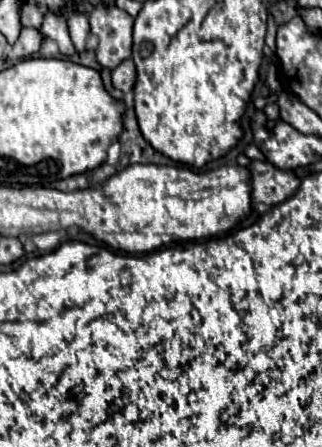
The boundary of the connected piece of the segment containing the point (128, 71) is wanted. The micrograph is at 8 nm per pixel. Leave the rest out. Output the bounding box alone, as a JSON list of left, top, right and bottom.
[112,58,136,94]

